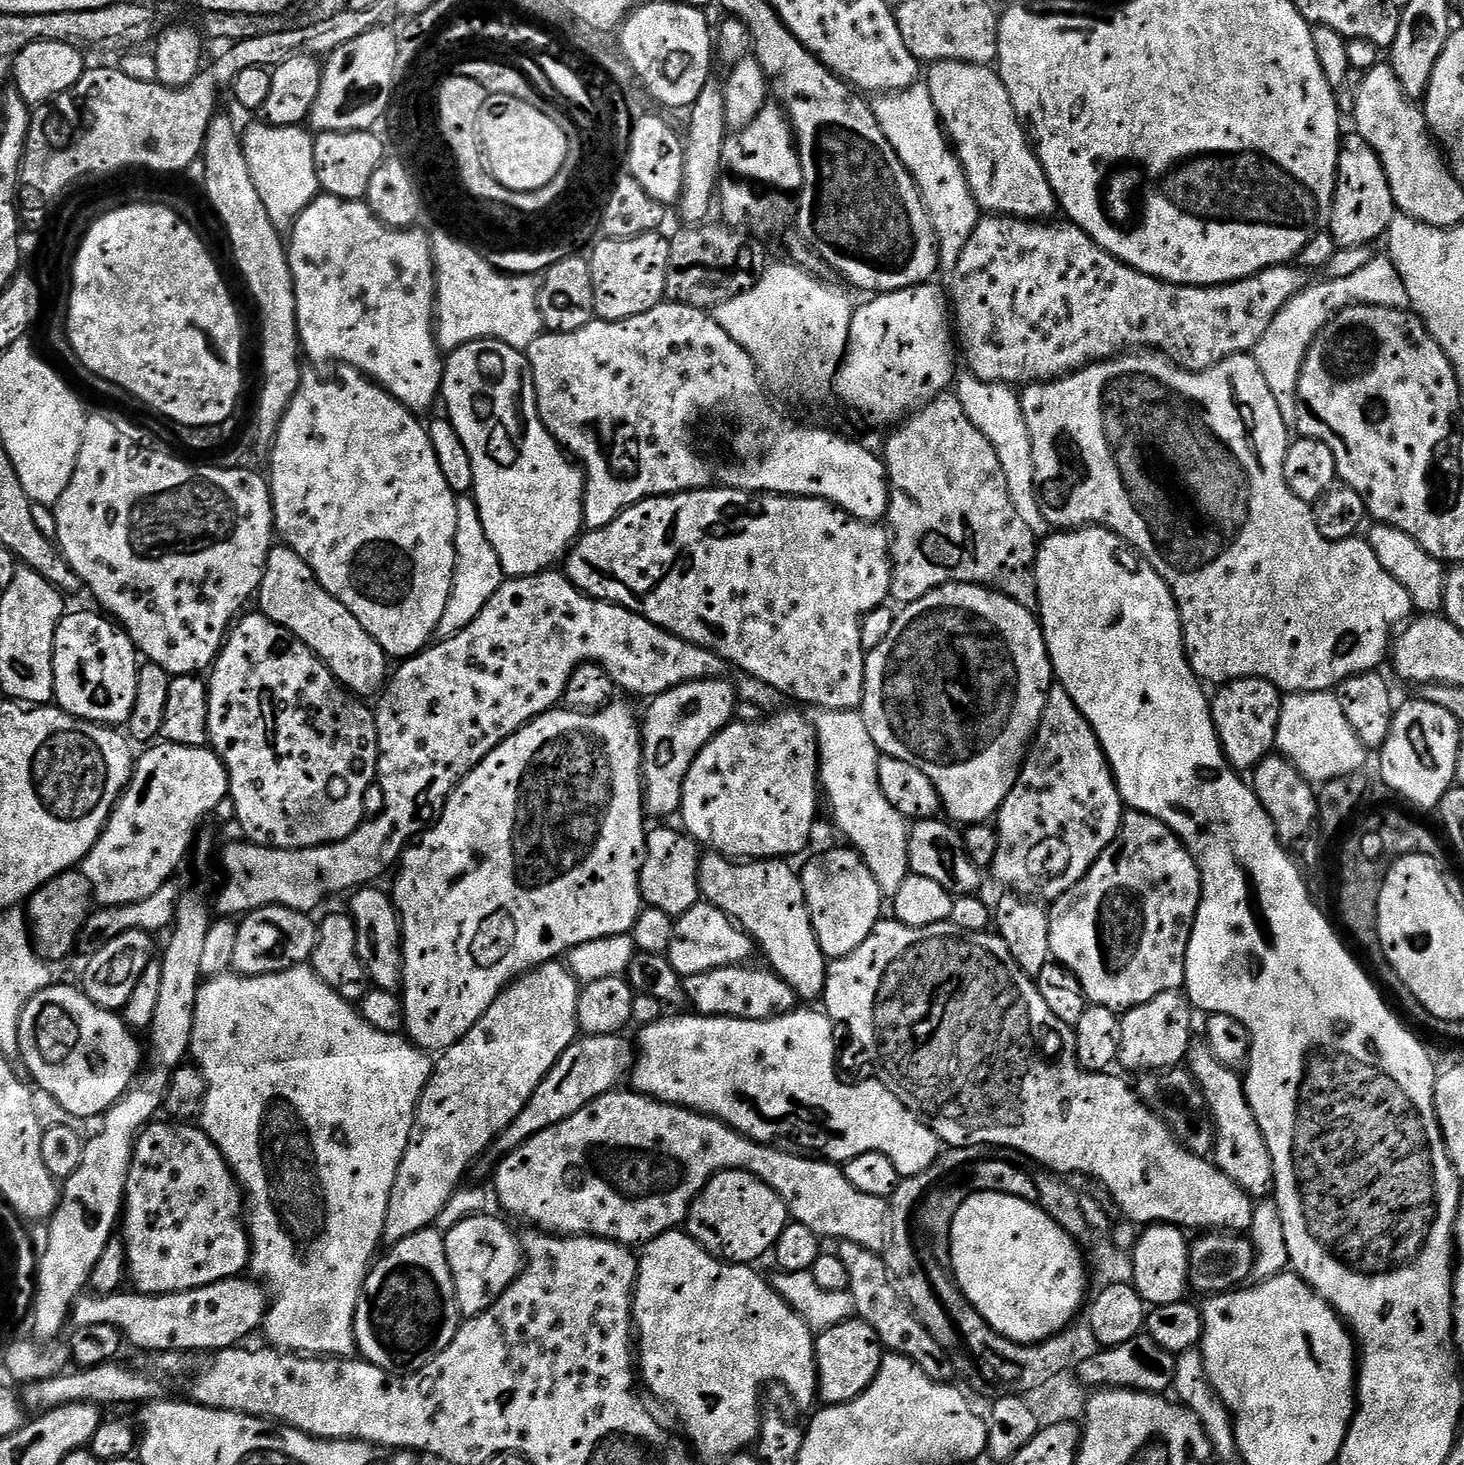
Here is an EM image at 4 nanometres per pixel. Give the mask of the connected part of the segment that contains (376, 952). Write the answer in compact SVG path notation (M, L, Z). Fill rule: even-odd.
M376 886L361 887L352 898L350 915L356 924L358 954L368 970L369 981L376 988L396 992L401 987L404 975L404 949L400 914L396 910L395 903L387 891L379 892Z

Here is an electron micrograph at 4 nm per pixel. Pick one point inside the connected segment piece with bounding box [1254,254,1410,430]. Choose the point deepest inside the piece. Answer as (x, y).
(1280, 353)

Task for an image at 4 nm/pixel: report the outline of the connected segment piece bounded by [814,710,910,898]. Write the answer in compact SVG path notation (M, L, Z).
M859 711L815 713L816 747L820 750L818 780L822 792L832 803L832 816L847 843L866 862L874 882L878 882L880 895L891 898L898 894L898 886L910 875L908 866L909 821L886 798L878 782L876 763L881 753L866 730L866 722Z

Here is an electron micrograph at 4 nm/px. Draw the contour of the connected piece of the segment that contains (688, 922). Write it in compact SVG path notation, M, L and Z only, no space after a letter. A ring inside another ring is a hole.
M701 902L684 912L675 921L672 929L672 941L666 953L668 961L681 976L693 976L699 972L708 972L712 968L740 966L754 953L754 941L747 932L741 930L724 913L713 904Z

